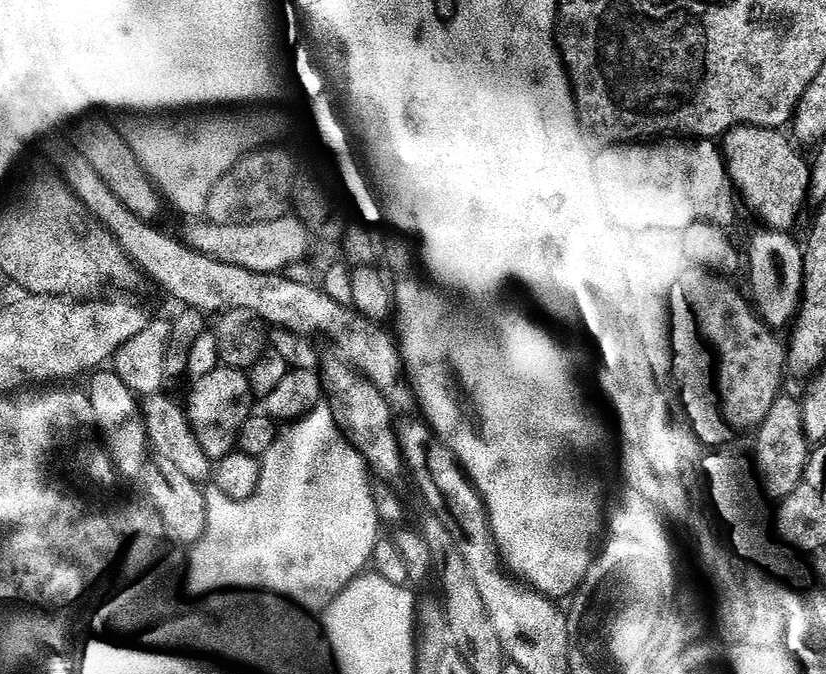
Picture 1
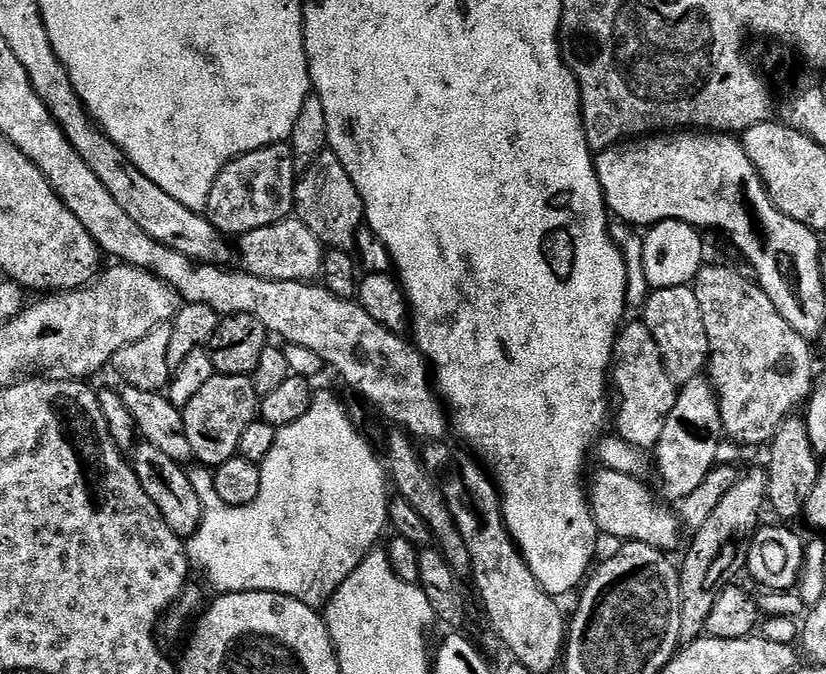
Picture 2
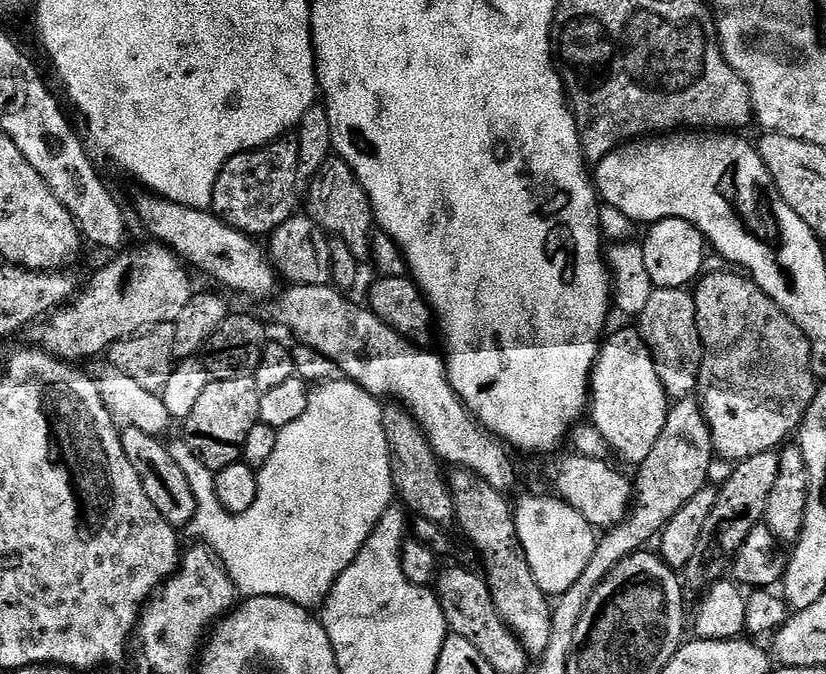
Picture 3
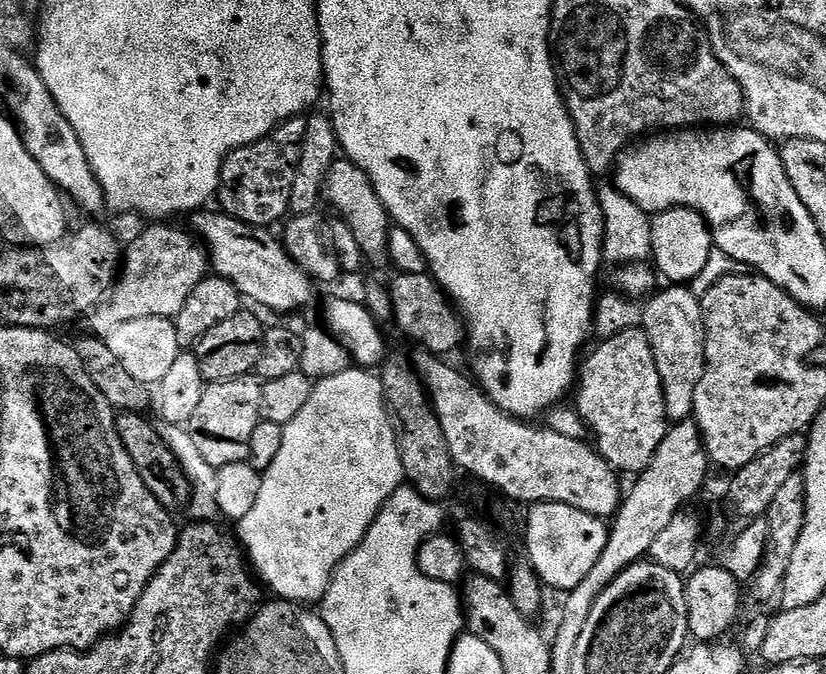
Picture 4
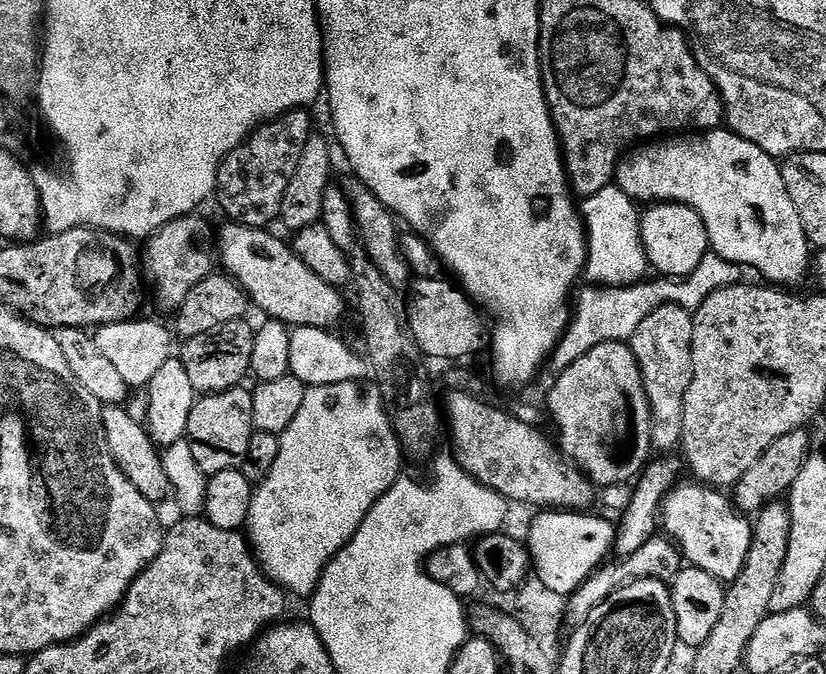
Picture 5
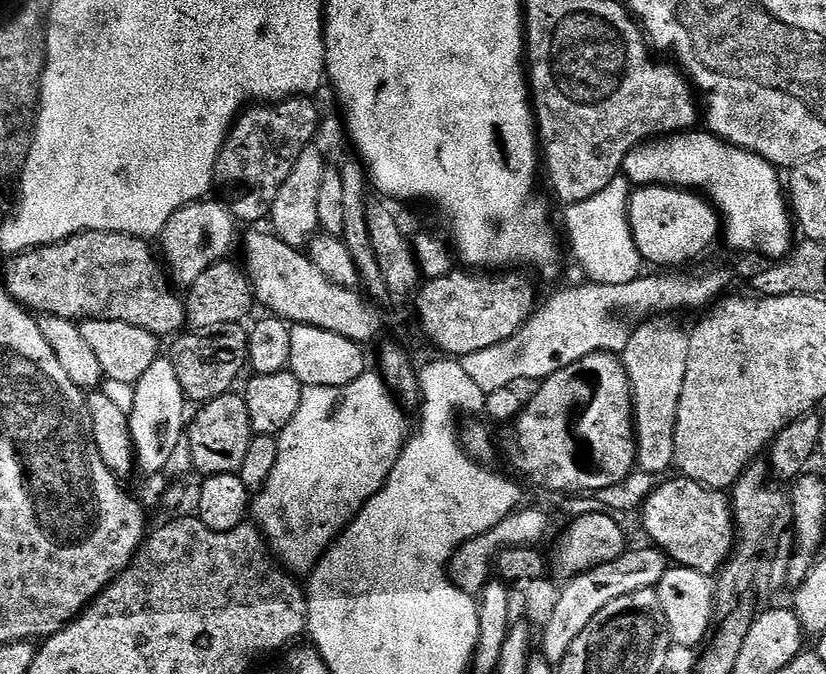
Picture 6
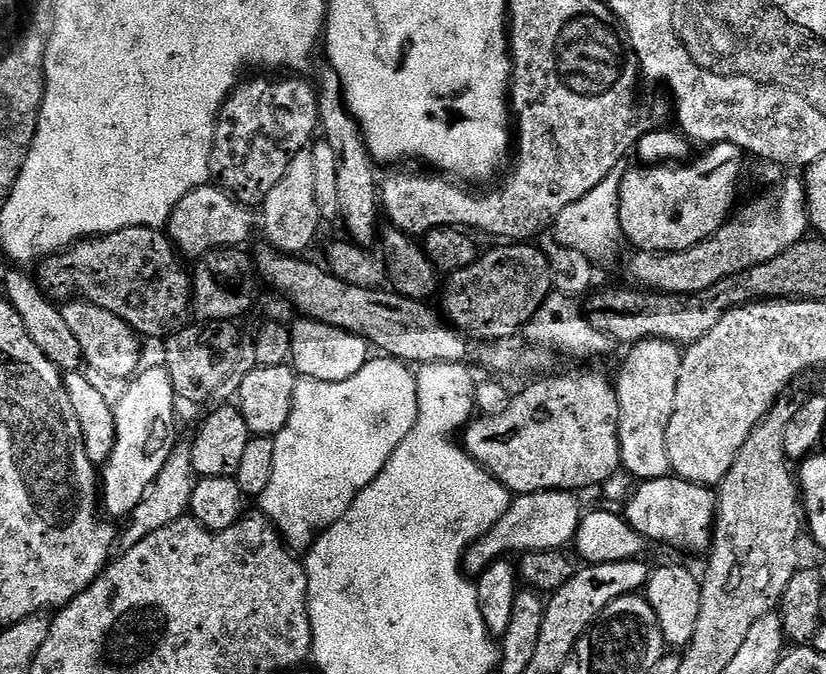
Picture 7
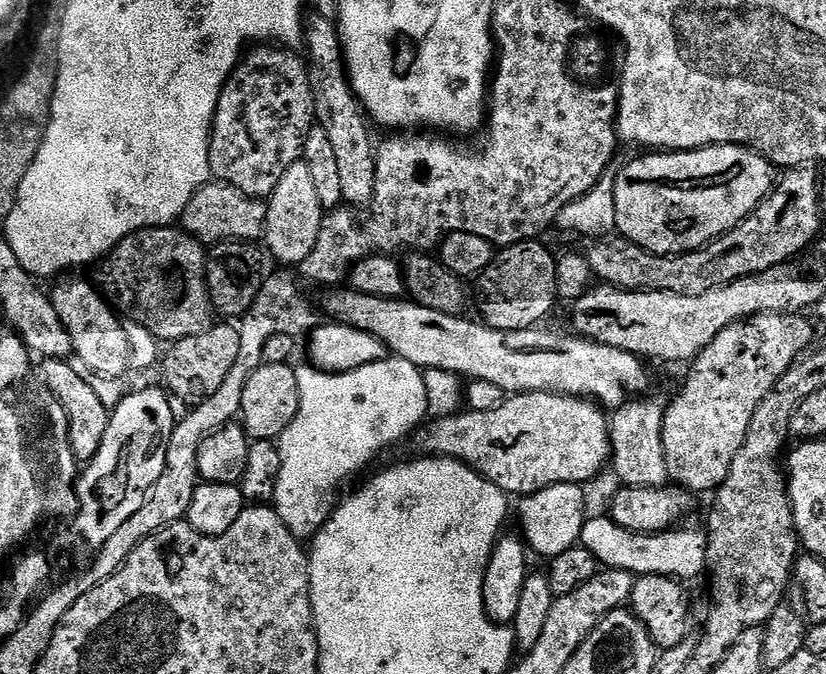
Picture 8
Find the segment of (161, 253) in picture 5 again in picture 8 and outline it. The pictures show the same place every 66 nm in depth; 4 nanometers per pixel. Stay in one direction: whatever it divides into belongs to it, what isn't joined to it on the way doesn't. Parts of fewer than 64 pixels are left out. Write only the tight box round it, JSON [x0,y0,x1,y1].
[182,182,268,246]

